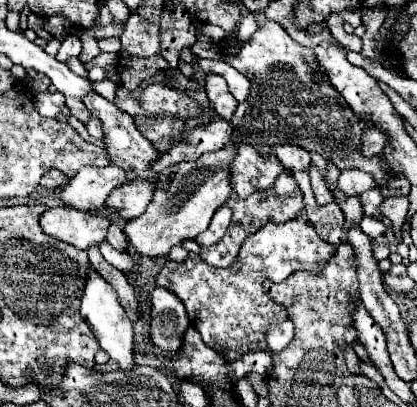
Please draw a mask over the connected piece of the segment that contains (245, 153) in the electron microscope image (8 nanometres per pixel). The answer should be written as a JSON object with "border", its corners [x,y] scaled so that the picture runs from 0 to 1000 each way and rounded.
{"border":[[[576,354],[566,364],[566,383],[561,383],[547,423],[552,423],[556,467],[576,486],[590,486],[614,467],[647,462],[652,447],[662,442],[662,432],[681,418],[662,383],[633,393],[604,359]]]}

